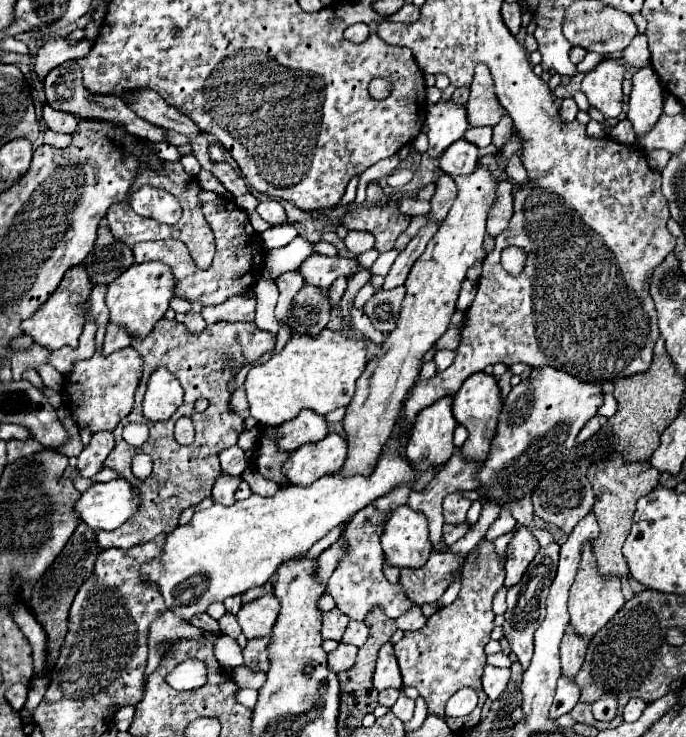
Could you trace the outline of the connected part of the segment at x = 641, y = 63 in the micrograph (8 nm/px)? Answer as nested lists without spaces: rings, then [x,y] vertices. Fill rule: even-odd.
[[[636,35],[632,39],[632,43],[626,47],[624,59],[628,59],[628,65],[634,65],[638,69],[650,65],[650,51],[646,45],[646,35]]]

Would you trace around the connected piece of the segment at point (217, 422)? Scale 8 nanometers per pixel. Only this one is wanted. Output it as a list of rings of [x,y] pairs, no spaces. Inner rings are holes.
[[[162,319],[156,323],[156,327],[146,335],[146,337],[134,337],[132,347],[140,353],[144,359],[142,365],[142,379],[136,391],[136,401],[132,413],[116,427],[114,437],[116,437],[116,447],[112,455],[106,459],[104,467],[114,469],[118,477],[126,479],[134,491],[140,495],[140,505],[136,513],[118,529],[114,531],[98,531],[98,547],[100,549],[130,549],[142,541],[154,539],[158,533],[170,533],[178,527],[178,517],[180,513],[190,507],[202,503],[206,497],[212,495],[212,485],[216,481],[216,475],[220,475],[220,463],[218,463],[218,453],[226,447],[236,445],[240,433],[244,431],[244,419],[238,417],[230,409],[230,397],[232,391],[228,389],[228,381],[236,377],[236,373],[248,365],[258,361],[264,353],[274,349],[276,337],[270,335],[268,331],[262,331],[256,327],[256,323],[214,323],[206,325],[204,331],[200,333],[190,333],[186,327],[178,321],[168,321]],[[156,367],[168,367],[174,371],[178,381],[184,387],[184,403],[178,407],[178,411],[168,419],[168,421],[158,421],[158,423],[146,423],[150,427],[150,437],[142,445],[142,453],[154,455],[154,469],[152,475],[146,481],[140,481],[132,475],[130,465],[136,455],[134,447],[128,447],[128,443],[122,439],[122,429],[130,421],[144,421],[142,415],[142,399],[146,391],[146,383],[150,373]],[[198,397],[206,397],[210,401],[210,407],[204,413],[194,411],[194,401]],[[180,417],[190,417],[196,429],[196,439],[192,445],[182,447],[174,439],[174,423]]]

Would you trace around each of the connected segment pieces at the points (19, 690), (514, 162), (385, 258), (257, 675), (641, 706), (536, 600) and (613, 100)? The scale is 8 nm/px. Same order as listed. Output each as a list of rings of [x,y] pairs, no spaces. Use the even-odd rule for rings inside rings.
[[[16,683],[6,691],[6,699],[12,705],[12,709],[16,709],[16,711],[20,711],[24,707],[26,695],[28,695],[28,685],[24,685],[24,683]]]
[[[518,153],[512,155],[512,159],[508,161],[508,165],[506,165],[506,173],[508,173],[508,177],[510,177],[512,181],[516,181],[516,183],[520,183],[520,185],[522,185],[524,179],[528,177],[528,173],[526,173],[526,169],[524,169],[524,165],[522,165]]]
[[[394,249],[392,251],[386,251],[386,253],[382,253],[376,261],[374,261],[374,265],[370,267],[370,273],[372,275],[388,275],[388,271],[390,271],[390,267],[392,267],[392,263],[394,263],[394,257],[396,253],[394,253]]]
[[[238,667],[232,671],[232,679],[236,681],[238,687],[248,687],[248,689],[260,689],[266,681],[264,671],[250,671],[248,667]]]
[[[630,699],[630,703],[624,709],[624,721],[636,721],[636,719],[640,719],[644,709],[646,709],[646,703],[642,699]]]
[[[550,543],[548,547],[540,549],[534,561],[528,565],[528,571],[524,573],[524,579],[516,583],[516,587],[508,589],[508,611],[504,613],[504,633],[510,643],[510,649],[518,655],[518,661],[524,669],[528,669],[530,659],[532,659],[532,649],[534,649],[534,631],[540,627],[544,621],[544,611],[546,611],[546,595],[550,589],[550,583],[556,575],[556,565],[558,565],[558,543]]]
[[[604,57],[582,81],[590,105],[602,111],[604,117],[618,117],[622,111],[624,71],[626,67],[618,59]]]

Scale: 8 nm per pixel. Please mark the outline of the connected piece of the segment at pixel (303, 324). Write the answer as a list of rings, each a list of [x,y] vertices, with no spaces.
[[[304,285],[292,299],[292,335],[318,335],[330,321],[328,289]]]

